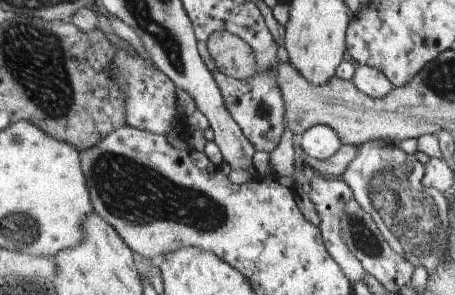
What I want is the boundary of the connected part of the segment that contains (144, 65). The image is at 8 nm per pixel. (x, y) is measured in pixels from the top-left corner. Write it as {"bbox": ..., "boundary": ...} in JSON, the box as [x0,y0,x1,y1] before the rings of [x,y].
{"bbox":[113,49,180,135],"boundary":[[[128,49],[117,50],[117,59],[113,63],[113,75],[117,76],[118,84],[125,92],[126,107],[125,115],[128,125],[141,131],[152,132],[155,135],[164,135],[172,132],[180,113],[176,105],[176,87],[177,85],[163,75],[147,60],[144,60],[137,51]]]}

